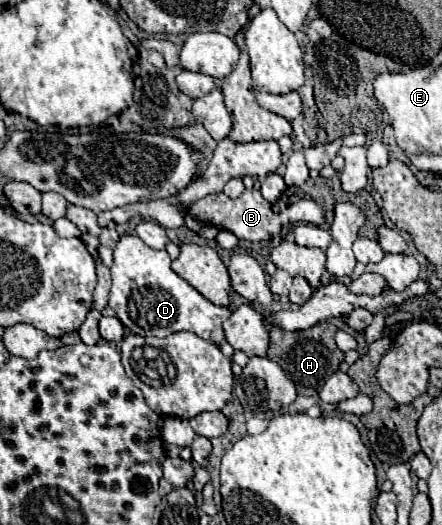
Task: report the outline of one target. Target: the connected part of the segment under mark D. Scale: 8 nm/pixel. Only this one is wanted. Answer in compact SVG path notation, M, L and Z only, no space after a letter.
M124 235L114 249L110 307L116 311L124 327L136 335L166 337L176 331L192 331L198 337L212 341L214 345L224 343L222 323L228 319L230 309L218 307L202 297L192 285L170 269L170 255L162 249L150 249L140 237Z

